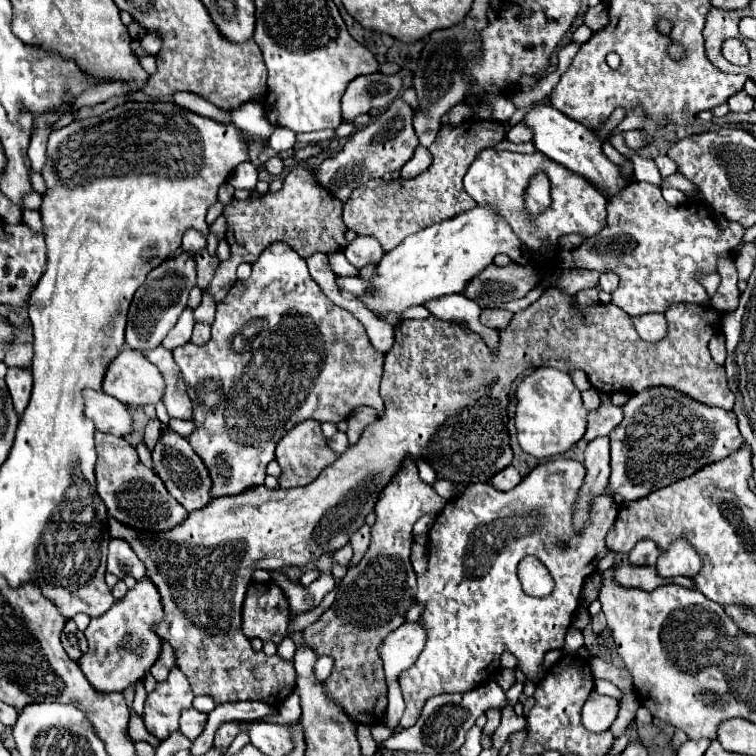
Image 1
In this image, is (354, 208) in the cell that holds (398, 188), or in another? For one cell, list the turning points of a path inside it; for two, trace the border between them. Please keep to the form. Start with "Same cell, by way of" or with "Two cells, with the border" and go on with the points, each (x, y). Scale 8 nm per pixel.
Same cell, by way of (376, 198)

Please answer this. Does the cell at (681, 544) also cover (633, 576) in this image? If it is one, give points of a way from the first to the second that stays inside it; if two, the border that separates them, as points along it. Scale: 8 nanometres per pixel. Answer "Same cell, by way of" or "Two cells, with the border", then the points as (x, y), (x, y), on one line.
Two cells, with the border (654, 565), (657, 568), (657, 575), (659, 575), (659, 577), (663, 577), (663, 579), (685, 576), (694, 580)

